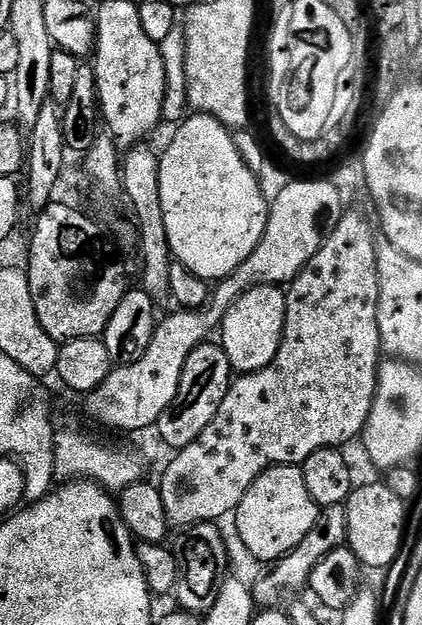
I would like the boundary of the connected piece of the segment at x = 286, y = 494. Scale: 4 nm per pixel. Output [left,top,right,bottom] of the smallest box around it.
[234,465,321,563]

